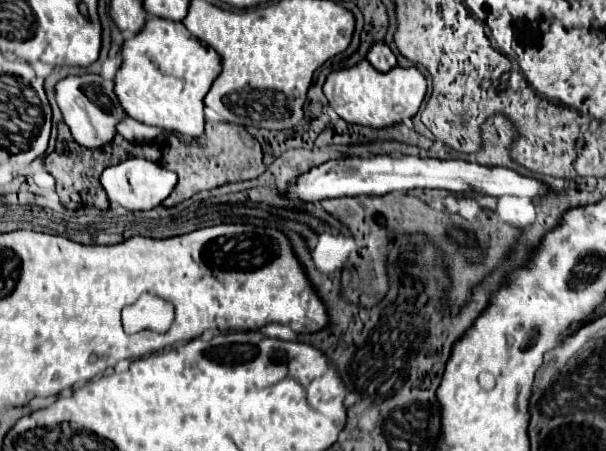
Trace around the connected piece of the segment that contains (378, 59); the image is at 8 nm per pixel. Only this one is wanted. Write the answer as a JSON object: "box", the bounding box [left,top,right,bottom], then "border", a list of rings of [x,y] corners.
{"box":[367,41,397,71],"border":[[[377,41],[377,43],[371,45],[371,49],[367,53],[367,61],[379,71],[387,71],[387,69],[397,65],[397,59],[395,59],[393,51],[383,41]]]}

